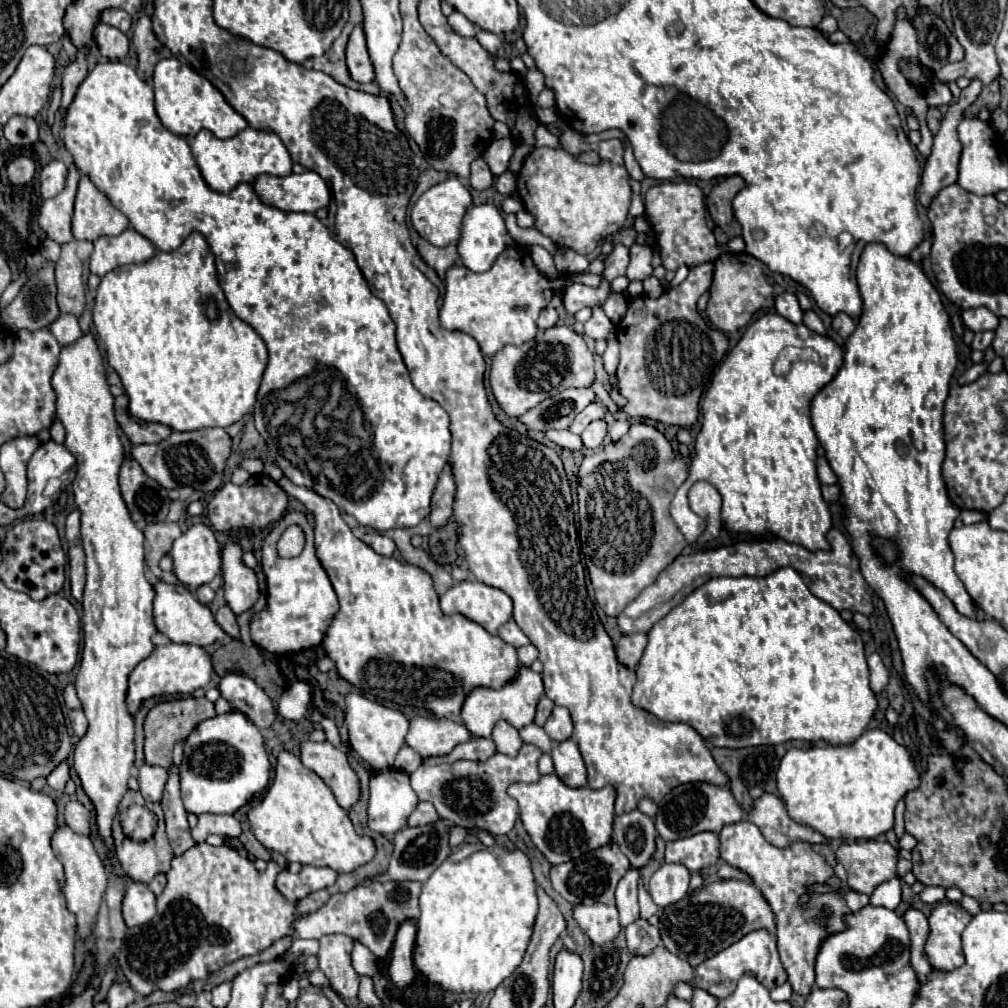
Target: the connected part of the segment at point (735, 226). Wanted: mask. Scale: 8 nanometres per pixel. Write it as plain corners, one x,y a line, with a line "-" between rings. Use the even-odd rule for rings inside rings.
730,176
722,180
720,184
716,184
706,200
708,212
712,220
716,222
716,226
720,226
732,238
742,234
742,228
732,212
732,200
742,188
744,188
744,180
740,176

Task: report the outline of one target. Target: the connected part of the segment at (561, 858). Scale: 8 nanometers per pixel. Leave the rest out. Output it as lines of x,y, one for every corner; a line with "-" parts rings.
546,774
532,784
512,784
508,788
508,794
516,798
520,806
520,820
526,832
550,864
562,864
580,858
582,854
588,854
590,850
608,846
612,842
616,802
614,786
604,786
600,790
594,790
590,786
570,788
556,774

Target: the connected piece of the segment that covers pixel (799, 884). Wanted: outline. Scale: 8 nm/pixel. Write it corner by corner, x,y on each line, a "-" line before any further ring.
748,820
734,822
724,826
720,832
720,856
730,864
746,874
752,876
754,886
764,894
772,912
776,914
776,938
778,938
778,952
780,960
786,968
788,982
796,994
808,996
814,986
814,960
820,948
820,942
844,930
842,916
848,910
844,898
840,894
814,894
810,892
810,902
800,908
798,898
800,894
808,892
806,884
810,882
826,882
832,876
832,868
824,862
820,854
814,852
812,844
796,840
784,848
778,848
762,836
760,828

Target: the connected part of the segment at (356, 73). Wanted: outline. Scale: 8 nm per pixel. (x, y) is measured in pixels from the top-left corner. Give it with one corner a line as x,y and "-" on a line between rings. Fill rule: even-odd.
356,26
350,34
350,40
348,40
348,48
346,48
346,60
348,60
348,70
350,70
350,76
356,80
356,82
372,82
374,80
374,66
370,62
370,56
368,56
368,48
366,48
366,36
362,32
360,26

